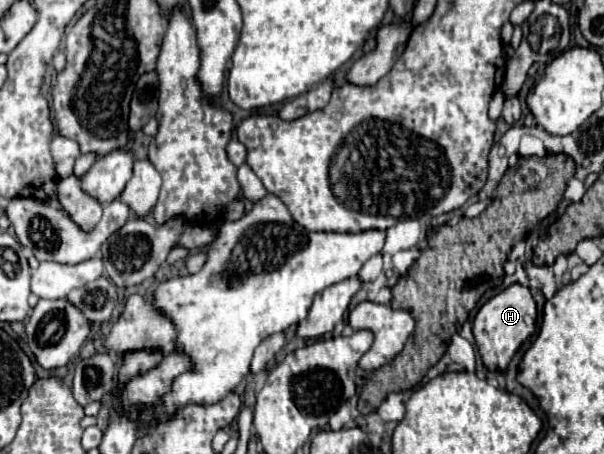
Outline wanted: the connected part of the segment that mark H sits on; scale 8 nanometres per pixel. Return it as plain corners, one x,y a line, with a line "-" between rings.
511,285
499,295
491,297
475,315
473,321
473,335
479,349
479,355
489,371
505,371
515,351
535,333
535,299
531,297
529,289
523,285

